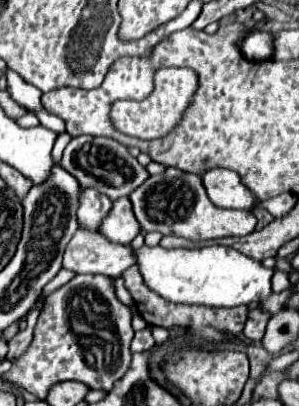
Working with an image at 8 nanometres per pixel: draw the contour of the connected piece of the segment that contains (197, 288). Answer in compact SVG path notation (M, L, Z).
M142 245L140 249L134 249L134 257L146 287L172 303L238 307L250 305L252 301L264 301L272 295L270 281L274 271L232 247L210 245L200 249L164 249L160 245Z

